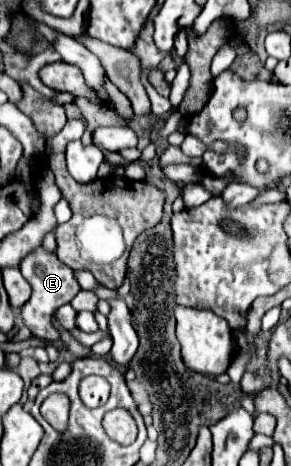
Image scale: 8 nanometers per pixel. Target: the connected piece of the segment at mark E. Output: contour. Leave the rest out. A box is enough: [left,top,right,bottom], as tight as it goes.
[20,245,80,341]

